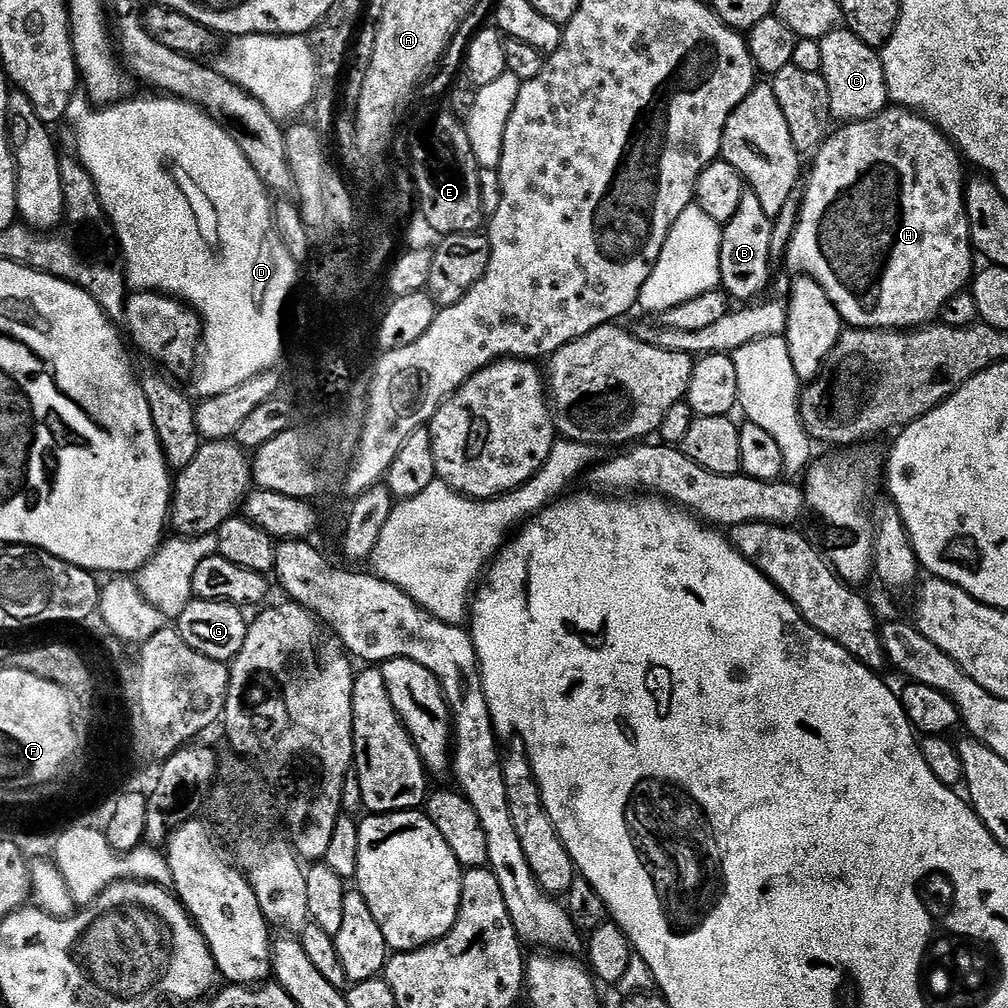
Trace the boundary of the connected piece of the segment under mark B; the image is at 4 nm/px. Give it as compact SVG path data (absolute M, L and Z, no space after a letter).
M746 190L738 202L738 214L723 225L720 233L720 288L729 301L752 302L768 282L768 270L772 251L772 226L774 220L764 213L758 198L750 190Z

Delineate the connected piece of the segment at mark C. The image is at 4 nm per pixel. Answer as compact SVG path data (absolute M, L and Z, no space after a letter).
M847 27L834 29L820 39L822 66L819 73L824 77L830 94L830 116L836 122L865 120L876 116L889 107L886 78L882 74L882 62L877 49L866 46Z

